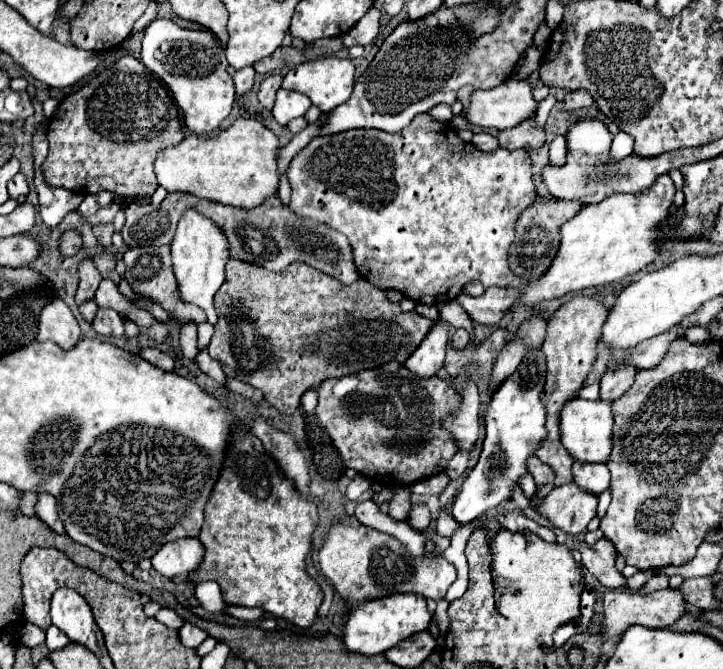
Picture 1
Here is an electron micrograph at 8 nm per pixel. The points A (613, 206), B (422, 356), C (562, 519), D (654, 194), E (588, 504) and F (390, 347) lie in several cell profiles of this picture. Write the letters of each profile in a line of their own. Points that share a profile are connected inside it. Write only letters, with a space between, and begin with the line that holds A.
A D
B
C E
F

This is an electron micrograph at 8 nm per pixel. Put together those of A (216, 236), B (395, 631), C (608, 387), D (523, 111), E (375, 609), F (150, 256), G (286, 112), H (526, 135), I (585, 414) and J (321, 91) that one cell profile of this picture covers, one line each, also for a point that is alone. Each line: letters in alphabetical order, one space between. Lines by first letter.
A
B E
C
D
F
G
H
I
J

